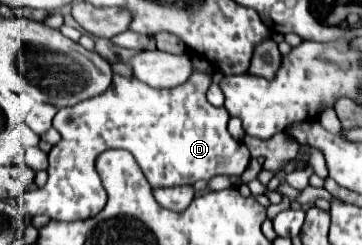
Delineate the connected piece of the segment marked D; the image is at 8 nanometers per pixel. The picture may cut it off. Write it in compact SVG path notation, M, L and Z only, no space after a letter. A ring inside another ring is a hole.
M195 71L189 81L173 89L153 89L141 83L137 77L113 75L113 85L107 93L101 93L89 101L81 101L73 107L59 109L53 127L61 133L61 141L49 151L49 181L45 187L35 191L25 191L23 203L29 215L49 215L57 221L77 221L95 217L107 202L107 194L101 179L95 171L95 159L107 149L127 149L139 163L147 181L153 189L193 185L199 179L211 179L215 175L241 175L249 165L249 149L235 141L227 131L229 113L225 109L213 107L205 93L211 85L209 71Z

